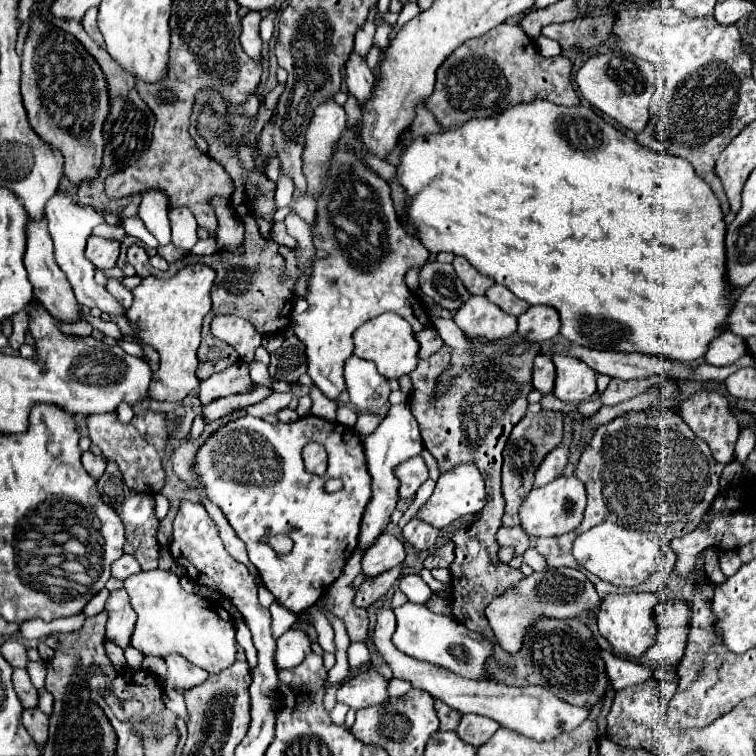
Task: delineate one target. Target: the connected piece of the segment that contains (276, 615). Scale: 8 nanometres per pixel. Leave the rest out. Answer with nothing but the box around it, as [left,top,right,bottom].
[270,601,296,637]

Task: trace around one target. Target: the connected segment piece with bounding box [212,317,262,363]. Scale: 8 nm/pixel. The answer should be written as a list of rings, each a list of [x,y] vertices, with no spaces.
[[[214,317],[212,321],[212,333],[232,345],[242,361],[252,361],[254,351],[260,347],[262,335],[252,327],[252,323],[240,319],[240,317]]]

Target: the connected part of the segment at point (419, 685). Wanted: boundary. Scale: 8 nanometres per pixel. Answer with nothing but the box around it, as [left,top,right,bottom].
[372,607,588,741]

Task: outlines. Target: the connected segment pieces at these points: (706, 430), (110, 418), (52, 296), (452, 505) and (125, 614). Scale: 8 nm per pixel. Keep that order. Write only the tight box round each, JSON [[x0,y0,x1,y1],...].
[[676,389,740,465],[84,413,166,493],[24,221,80,323],[416,465,486,529],[106,589,136,649]]

